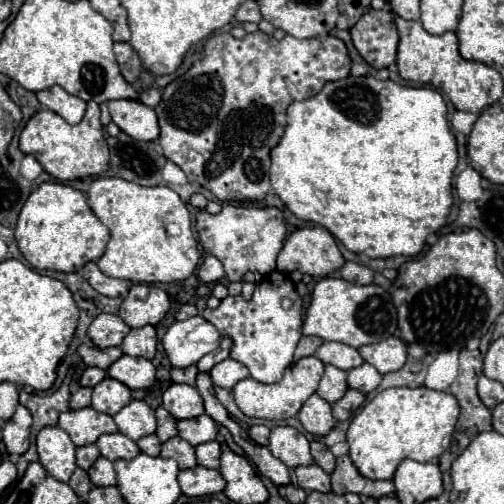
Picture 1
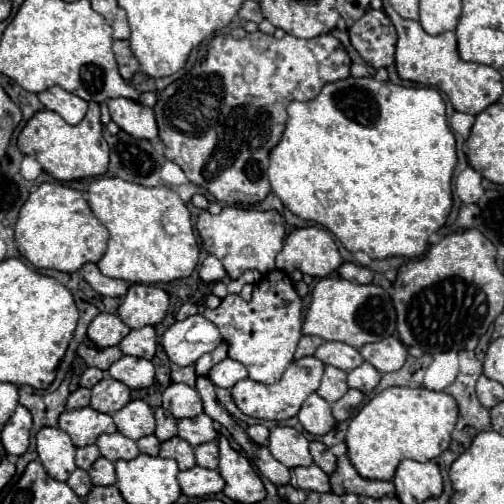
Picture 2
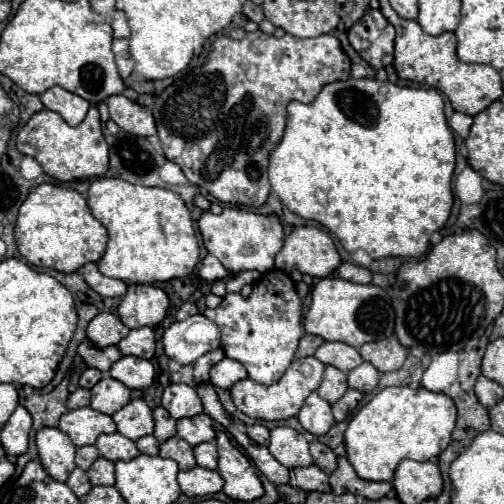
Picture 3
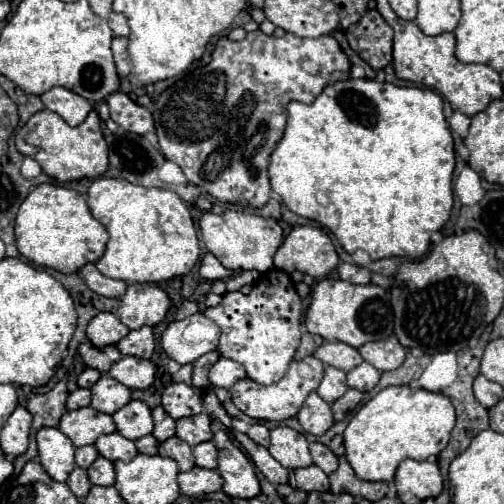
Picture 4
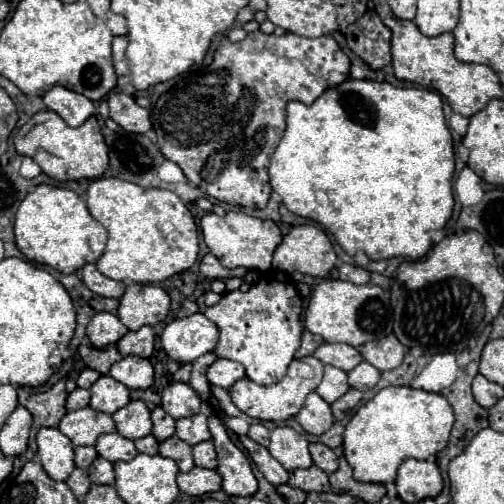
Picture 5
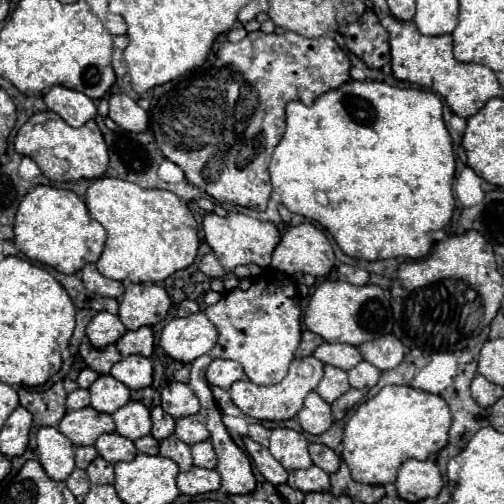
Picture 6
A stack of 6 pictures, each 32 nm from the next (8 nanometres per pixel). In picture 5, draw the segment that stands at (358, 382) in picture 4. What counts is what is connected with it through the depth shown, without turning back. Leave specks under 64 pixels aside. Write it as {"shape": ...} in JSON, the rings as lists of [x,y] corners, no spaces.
{"shape":[[[360,362],[354,370],[348,372],[348,384],[362,392],[374,388],[378,384],[378,380],[380,380],[380,370],[368,362]]]}

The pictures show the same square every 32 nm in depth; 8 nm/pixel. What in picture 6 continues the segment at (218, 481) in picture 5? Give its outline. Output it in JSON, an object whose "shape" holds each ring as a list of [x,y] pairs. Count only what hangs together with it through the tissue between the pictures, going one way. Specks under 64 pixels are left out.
{"shape":[[[194,466],[188,472],[180,472],[176,484],[181,494],[196,496],[218,490],[221,486],[221,478],[216,470]]]}

